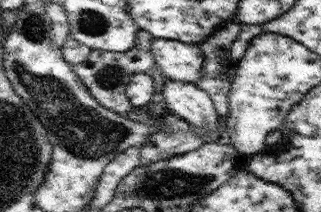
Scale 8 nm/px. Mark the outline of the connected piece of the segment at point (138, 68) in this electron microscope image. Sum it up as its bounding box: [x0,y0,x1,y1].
[74,29,155,116]

